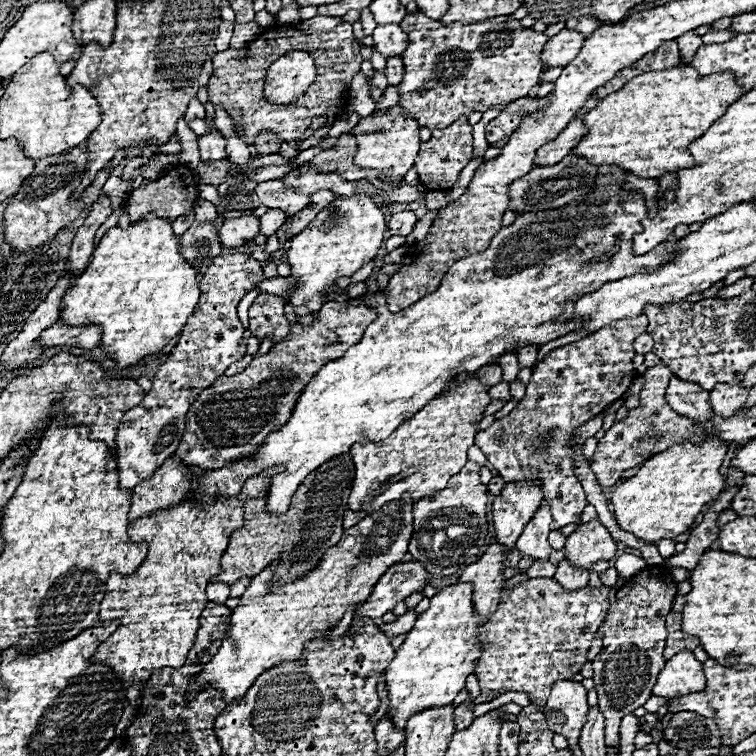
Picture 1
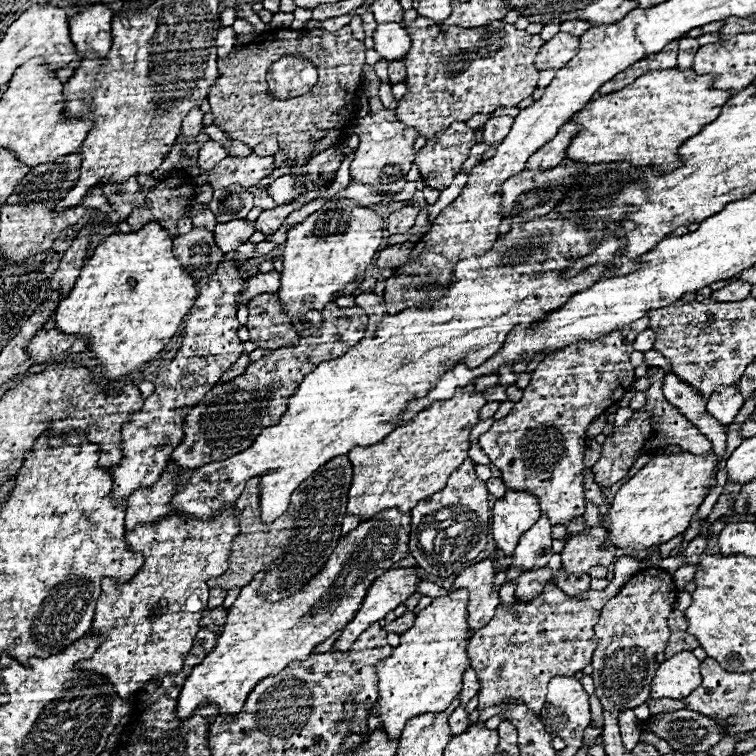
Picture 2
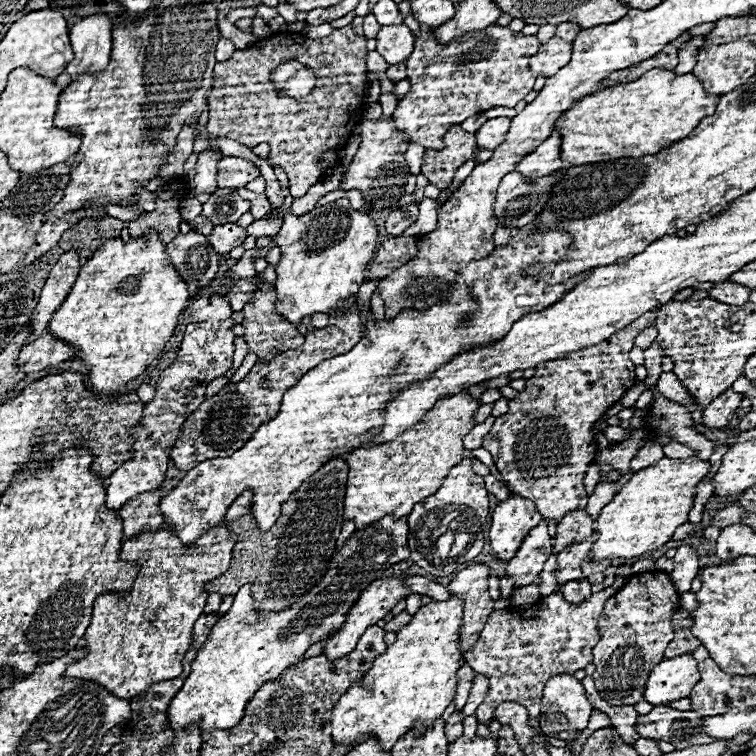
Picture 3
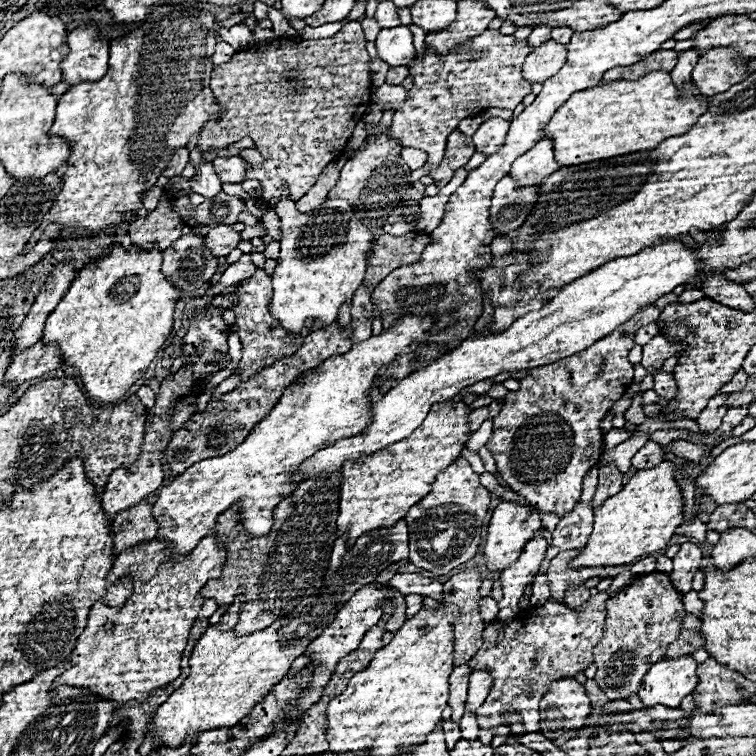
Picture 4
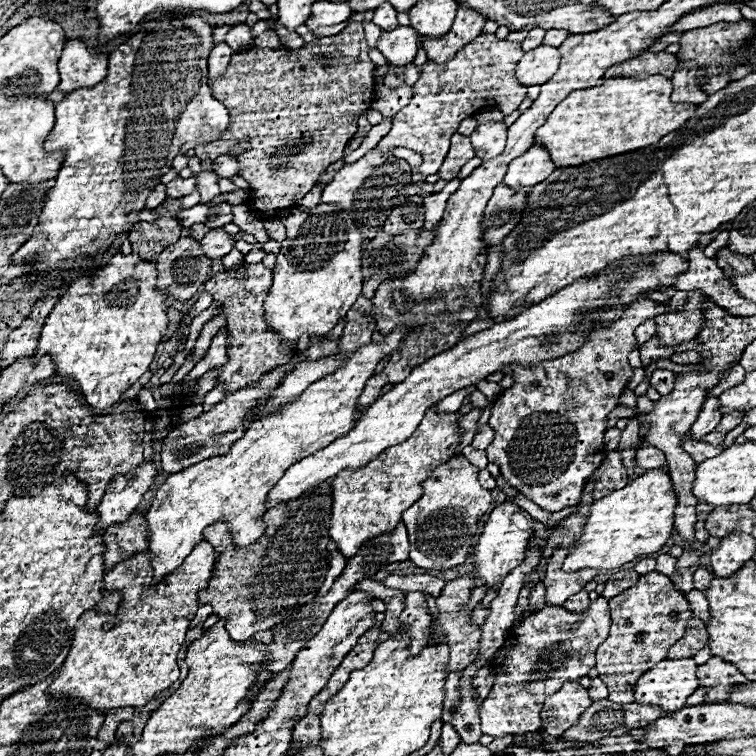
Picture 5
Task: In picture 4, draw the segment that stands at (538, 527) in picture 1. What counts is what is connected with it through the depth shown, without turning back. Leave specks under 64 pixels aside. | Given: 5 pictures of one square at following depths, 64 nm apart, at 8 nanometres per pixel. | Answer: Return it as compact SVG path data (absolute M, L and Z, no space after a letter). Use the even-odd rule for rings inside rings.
M538 530L526 542L520 558L510 568L504 568L504 572L500 574L500 582L504 586L504 598L498 602L498 606L500 606L498 622L500 624L508 624L510 620L514 620L514 616L518 612L518 600L524 594L526 586L538 574L540 564L546 556L546 548L548 548L548 540L544 538L542 530Z

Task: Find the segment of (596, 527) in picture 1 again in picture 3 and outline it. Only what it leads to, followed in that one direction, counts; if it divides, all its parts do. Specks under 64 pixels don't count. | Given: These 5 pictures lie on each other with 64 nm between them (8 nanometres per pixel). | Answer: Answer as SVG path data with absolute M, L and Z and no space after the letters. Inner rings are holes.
M594 534L558 552L558 572L556 572L558 584L588 578L592 572L602 572L604 568L612 566L612 560L600 560L600 562L590 560L592 540L594 540Z

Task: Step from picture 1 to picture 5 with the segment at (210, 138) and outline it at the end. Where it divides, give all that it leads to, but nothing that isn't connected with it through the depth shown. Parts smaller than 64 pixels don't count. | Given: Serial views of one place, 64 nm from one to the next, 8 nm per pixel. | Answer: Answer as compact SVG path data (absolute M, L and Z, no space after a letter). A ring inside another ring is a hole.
M202 170L200 174L196 174L196 190L200 192L204 204L208 204L214 196L220 194L218 180L220 180L218 174L214 174L214 172L210 172L210 170Z

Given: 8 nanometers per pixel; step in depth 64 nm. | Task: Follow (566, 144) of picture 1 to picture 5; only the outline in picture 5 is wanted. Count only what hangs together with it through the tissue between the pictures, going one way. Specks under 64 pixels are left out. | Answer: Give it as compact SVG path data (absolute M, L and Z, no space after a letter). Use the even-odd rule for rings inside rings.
M534 144L528 152L524 152L522 156L518 156L516 160L510 162L504 182L514 190L530 188L530 186L546 180L550 176L550 172L554 172L554 170L556 170L556 166L552 164L546 148L542 148L542 144Z

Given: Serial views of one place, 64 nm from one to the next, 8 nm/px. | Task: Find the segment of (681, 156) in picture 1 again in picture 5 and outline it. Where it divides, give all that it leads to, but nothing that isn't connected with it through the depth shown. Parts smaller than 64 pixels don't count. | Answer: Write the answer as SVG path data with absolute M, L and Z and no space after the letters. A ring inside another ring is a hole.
M654 74L644 80L632 80L632 78L610 78L602 86L594 88L584 88L584 90L574 90L568 98L564 98L556 110L550 114L544 126L538 128L536 134L536 144L542 144L550 156L552 162L558 168L564 166L580 166L592 160L632 152L638 148L646 148L650 144L656 144L662 136L674 132L676 128L682 128L690 116L694 116L698 104L684 104L684 102L672 102L672 82L666 76Z

